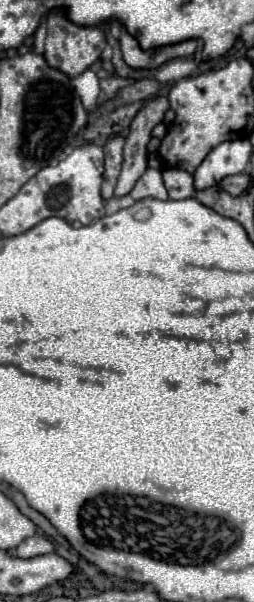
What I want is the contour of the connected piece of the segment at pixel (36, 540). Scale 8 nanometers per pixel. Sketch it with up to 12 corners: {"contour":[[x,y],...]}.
{"contour":[[36,534],[26,538],[18,548],[18,558],[52,554],[52,542]]}

